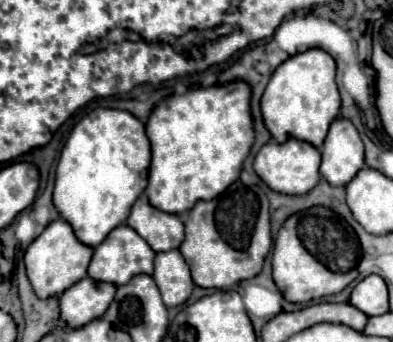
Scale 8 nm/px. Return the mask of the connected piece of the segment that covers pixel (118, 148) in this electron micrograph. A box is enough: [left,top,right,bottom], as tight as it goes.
[54,108,150,248]

